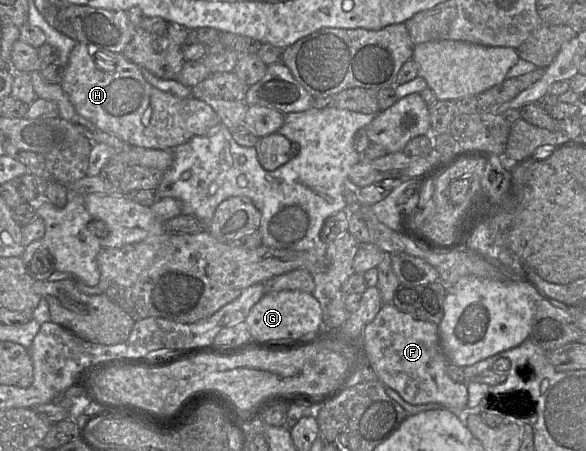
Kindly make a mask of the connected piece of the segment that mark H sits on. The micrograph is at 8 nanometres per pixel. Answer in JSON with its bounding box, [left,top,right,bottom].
[61,43,220,150]

